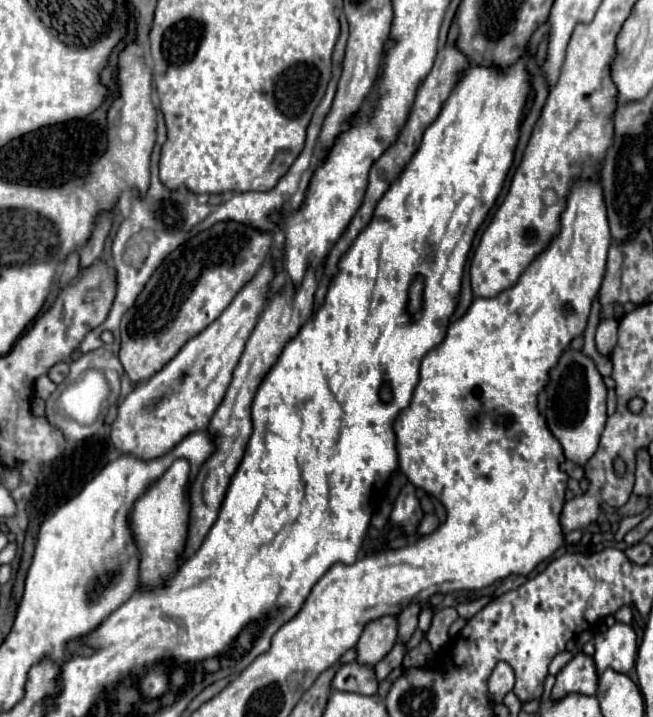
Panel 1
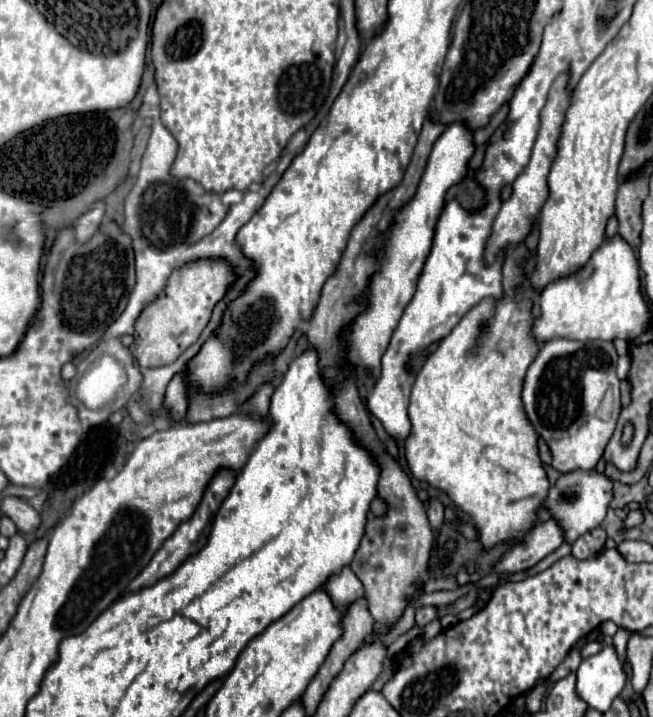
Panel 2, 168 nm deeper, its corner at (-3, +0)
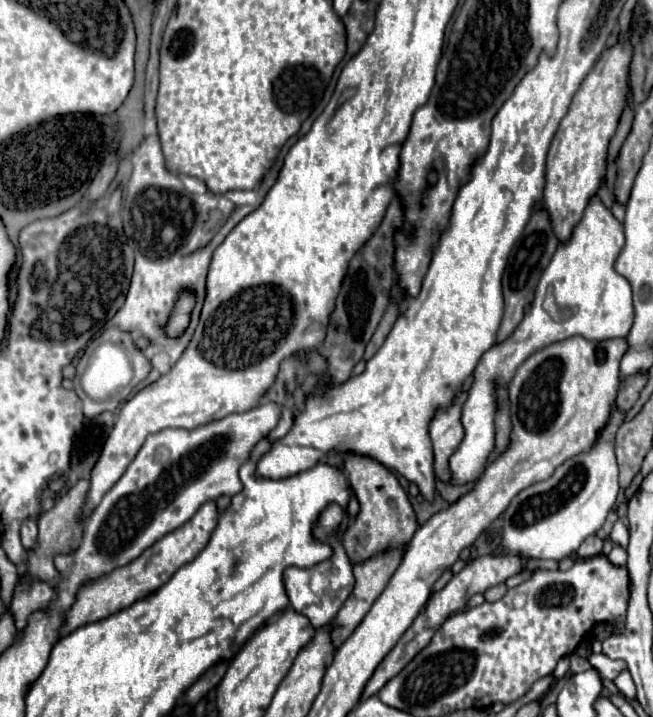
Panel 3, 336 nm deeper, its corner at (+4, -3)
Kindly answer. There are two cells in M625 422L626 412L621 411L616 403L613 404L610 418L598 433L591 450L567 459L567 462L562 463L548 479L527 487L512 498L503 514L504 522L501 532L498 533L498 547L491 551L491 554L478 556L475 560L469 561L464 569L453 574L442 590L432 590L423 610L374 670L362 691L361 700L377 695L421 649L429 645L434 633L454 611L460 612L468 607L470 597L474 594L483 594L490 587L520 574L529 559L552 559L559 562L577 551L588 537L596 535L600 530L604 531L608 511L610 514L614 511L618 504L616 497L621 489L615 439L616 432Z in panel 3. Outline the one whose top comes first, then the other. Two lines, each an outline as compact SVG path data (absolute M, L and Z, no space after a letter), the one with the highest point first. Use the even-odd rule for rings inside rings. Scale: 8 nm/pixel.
M613 404L610 418L602 431L598 433L594 445L587 452L574 455L567 462L562 463L554 474L544 481L527 487L512 498L508 508L504 511L504 522L502 523L500 542L491 554L520 557L528 562L530 559L536 560L556 560L561 561L570 553L579 549L581 543L591 535L596 535L598 531L605 529L604 521L614 511L618 504L616 497L621 489L619 487L619 466L615 452L616 432L626 422L626 412L621 411L617 404Z
M485 554L484 556L478 556L475 560L469 561L468 565L464 567L460 572L453 574L452 579L448 581L447 585L442 590L432 590L430 598L424 605L423 610L417 615L416 619L412 622L412 625L406 629L404 635L400 637L394 648L390 650L388 655L384 657L380 665L374 670L374 674L366 683L362 691L361 700L366 700L372 695L377 695L390 681L390 679L396 677L412 659L414 656L424 649L426 645L429 645L430 640L434 633L440 629L440 626L448 617L455 612L460 612L468 607L470 597L474 594L485 593L490 587L494 587L507 581L509 577L520 574L525 567L525 560L520 557L503 556L496 554Z

